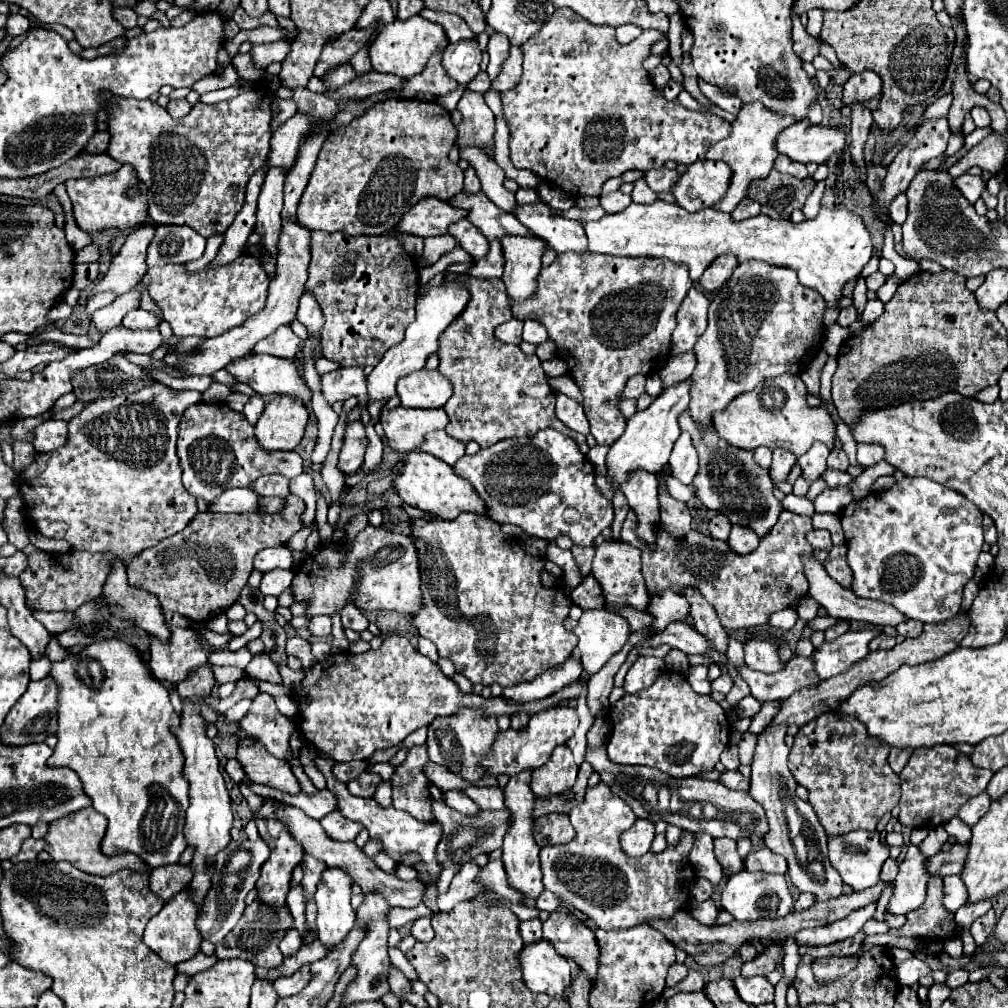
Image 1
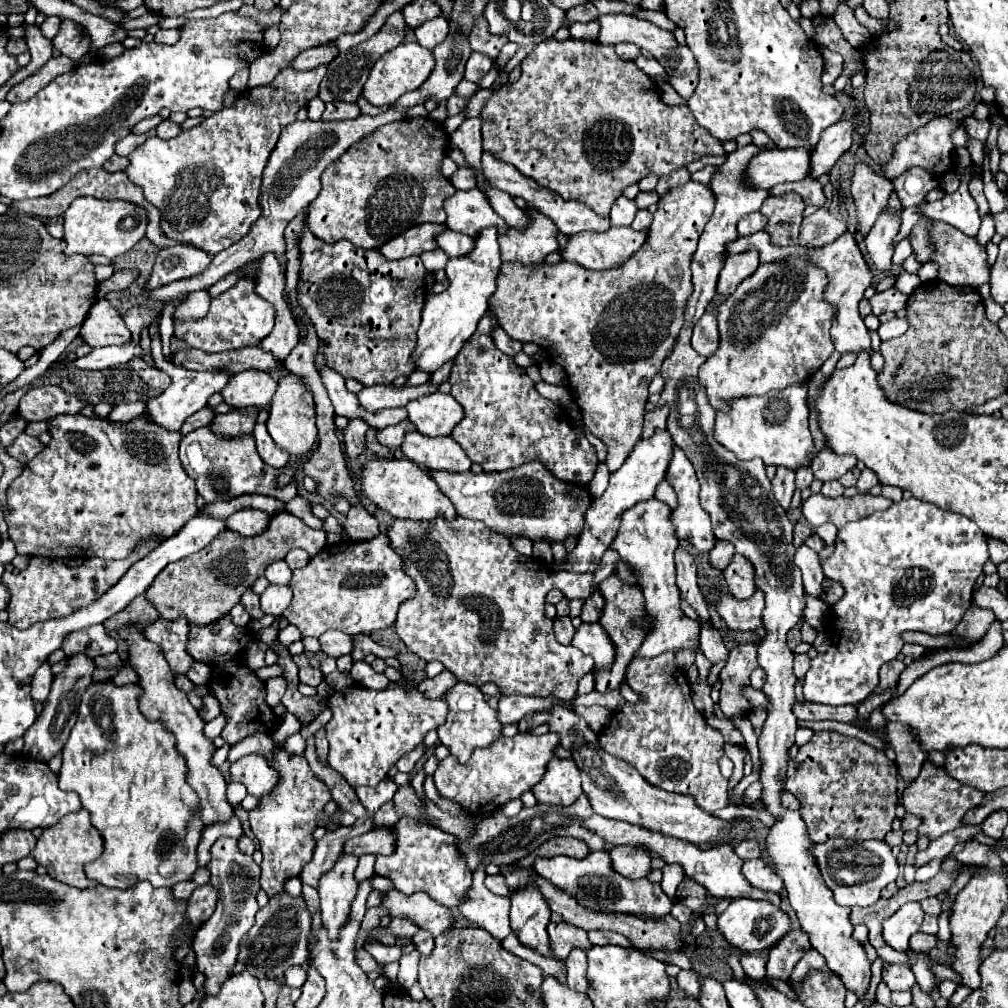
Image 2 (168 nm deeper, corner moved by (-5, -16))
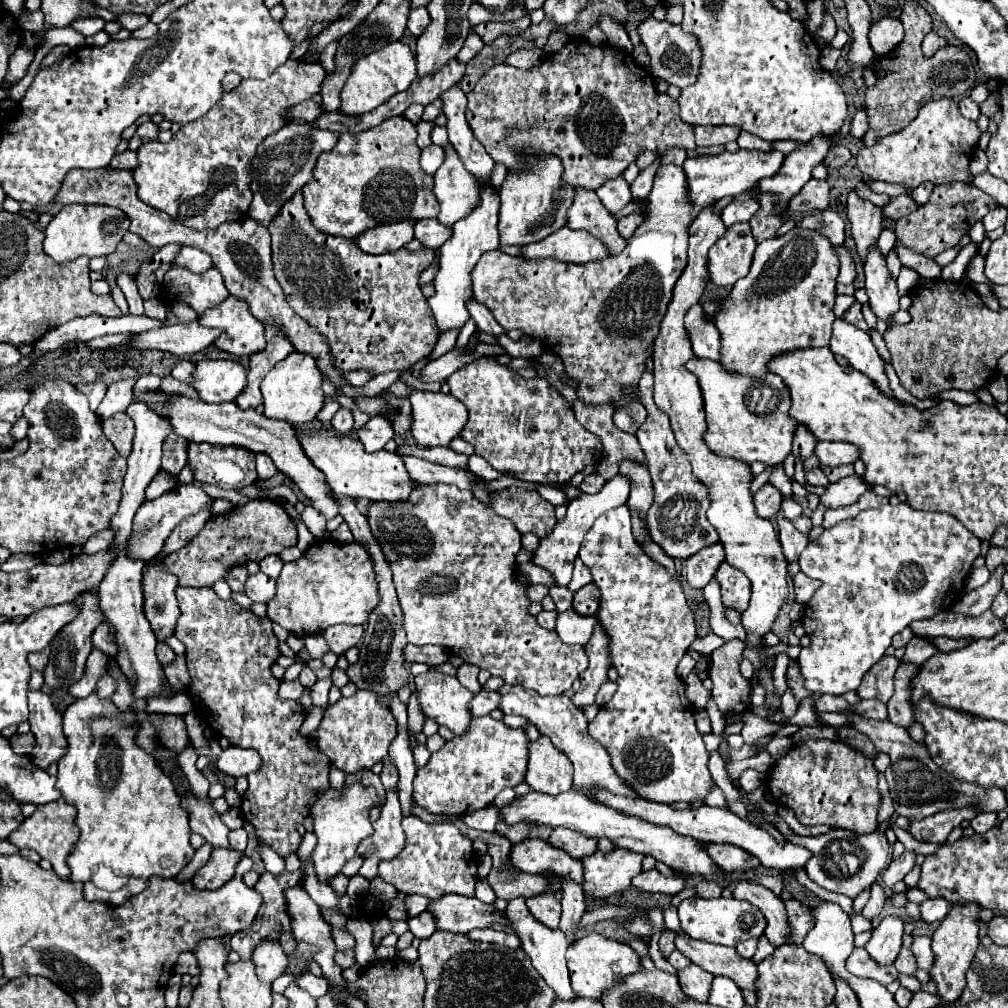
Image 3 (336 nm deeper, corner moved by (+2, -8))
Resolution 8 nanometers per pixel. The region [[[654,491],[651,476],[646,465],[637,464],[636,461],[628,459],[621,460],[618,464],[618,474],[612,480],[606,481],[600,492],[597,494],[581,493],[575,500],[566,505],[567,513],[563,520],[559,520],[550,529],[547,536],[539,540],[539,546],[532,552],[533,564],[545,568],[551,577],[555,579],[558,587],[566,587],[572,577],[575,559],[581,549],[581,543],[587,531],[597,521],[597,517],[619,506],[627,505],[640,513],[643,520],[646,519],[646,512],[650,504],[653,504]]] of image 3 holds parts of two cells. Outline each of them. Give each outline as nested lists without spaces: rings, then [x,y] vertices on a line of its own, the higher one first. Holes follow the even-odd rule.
[[[628,459],[621,460],[618,464],[618,473],[629,479],[629,499],[626,505],[640,513],[643,520],[650,504],[653,504],[654,491],[651,476],[646,465],[637,464],[636,461]]]
[[[619,473],[614,475],[612,480],[606,481],[597,494],[581,493],[575,500],[573,499],[571,503],[566,505],[565,518],[556,522],[549,534],[539,540],[537,550],[532,552],[533,564],[549,571],[551,577],[555,579],[556,586],[566,587],[571,580],[575,559],[578,558],[578,552],[581,549],[581,543],[586,532],[597,521],[597,517],[604,512],[626,505],[629,493],[629,479],[625,479],[625,476],[621,476]]]

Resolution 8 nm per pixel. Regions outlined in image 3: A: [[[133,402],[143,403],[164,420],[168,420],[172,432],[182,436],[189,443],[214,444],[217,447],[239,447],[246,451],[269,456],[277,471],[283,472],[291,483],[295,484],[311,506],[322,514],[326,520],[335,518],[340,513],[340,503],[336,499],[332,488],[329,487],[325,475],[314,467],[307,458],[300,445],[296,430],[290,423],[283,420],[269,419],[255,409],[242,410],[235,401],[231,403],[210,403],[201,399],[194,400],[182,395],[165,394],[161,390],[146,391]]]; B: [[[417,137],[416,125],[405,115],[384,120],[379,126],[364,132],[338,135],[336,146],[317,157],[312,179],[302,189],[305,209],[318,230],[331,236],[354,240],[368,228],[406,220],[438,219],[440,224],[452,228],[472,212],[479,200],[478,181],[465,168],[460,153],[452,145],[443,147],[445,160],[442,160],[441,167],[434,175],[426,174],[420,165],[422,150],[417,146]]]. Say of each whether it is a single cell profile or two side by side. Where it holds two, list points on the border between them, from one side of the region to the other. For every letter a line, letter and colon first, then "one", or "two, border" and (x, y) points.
A: one
B: two, border (434, 175), (433, 192), (439, 207), (438, 218)

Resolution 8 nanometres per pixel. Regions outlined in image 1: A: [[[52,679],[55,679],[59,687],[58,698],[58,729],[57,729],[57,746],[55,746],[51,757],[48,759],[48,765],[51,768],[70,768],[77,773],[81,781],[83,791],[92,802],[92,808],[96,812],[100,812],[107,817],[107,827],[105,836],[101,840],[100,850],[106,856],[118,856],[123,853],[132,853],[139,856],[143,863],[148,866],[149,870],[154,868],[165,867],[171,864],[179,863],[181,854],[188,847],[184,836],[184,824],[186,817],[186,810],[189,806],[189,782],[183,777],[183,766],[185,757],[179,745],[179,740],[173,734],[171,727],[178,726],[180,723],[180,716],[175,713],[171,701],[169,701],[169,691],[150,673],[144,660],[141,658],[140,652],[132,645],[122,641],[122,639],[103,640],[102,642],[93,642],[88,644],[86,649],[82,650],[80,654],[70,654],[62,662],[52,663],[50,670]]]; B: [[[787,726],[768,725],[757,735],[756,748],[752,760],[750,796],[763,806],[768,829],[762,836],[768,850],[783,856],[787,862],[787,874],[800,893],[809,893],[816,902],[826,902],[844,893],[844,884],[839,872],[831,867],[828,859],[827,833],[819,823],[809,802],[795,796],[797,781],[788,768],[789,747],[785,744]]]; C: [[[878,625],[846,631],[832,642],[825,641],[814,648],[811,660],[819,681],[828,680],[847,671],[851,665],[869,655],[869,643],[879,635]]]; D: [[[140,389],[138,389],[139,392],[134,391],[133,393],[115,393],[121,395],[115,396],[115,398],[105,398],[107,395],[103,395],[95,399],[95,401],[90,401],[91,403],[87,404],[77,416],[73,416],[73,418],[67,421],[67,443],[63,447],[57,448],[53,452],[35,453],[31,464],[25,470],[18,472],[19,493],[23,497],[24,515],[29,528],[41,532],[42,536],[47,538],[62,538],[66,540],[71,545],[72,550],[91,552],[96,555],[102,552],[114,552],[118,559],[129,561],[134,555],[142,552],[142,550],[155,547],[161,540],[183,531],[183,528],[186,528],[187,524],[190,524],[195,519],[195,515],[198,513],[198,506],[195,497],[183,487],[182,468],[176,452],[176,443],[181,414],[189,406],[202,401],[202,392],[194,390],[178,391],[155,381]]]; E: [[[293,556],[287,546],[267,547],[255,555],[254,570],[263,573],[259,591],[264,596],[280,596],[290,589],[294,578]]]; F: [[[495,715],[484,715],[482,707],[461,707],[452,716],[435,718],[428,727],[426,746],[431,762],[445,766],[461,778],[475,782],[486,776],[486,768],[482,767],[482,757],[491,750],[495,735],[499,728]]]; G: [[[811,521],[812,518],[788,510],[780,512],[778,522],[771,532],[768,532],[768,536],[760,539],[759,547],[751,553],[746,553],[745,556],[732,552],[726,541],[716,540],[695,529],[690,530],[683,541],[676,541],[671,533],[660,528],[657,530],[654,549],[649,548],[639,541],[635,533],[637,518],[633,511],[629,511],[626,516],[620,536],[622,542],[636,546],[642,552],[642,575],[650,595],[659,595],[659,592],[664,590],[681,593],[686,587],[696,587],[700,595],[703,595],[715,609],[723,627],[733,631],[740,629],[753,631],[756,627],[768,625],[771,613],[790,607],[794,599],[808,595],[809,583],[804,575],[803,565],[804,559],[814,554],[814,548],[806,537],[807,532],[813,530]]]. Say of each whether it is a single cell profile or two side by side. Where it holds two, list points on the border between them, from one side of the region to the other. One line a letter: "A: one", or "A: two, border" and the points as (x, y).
A: one
B: one
C: one
D: one
E: two, border (291, 569), (274, 567), (263, 573)
F: one
G: one

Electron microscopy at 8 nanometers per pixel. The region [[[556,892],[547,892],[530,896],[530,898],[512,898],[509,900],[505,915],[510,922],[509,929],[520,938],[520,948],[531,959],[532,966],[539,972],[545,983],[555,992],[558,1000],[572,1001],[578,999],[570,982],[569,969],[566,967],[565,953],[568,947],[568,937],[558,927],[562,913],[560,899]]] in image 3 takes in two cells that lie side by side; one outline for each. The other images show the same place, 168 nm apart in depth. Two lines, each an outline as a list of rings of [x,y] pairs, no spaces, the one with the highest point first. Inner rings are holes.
[[[547,889],[547,892],[525,899],[527,909],[531,912],[531,915],[541,924],[545,924],[551,929],[558,928],[562,913],[562,905],[556,894],[554,890]]]
[[[512,898],[509,900],[505,915],[510,922],[509,929],[520,938],[520,948],[531,959],[532,966],[539,972],[545,983],[555,992],[558,1000],[572,1001],[578,999],[570,982],[569,969],[566,967],[565,953],[568,947],[568,937],[560,928],[551,929],[537,921],[527,909],[526,898]]]

